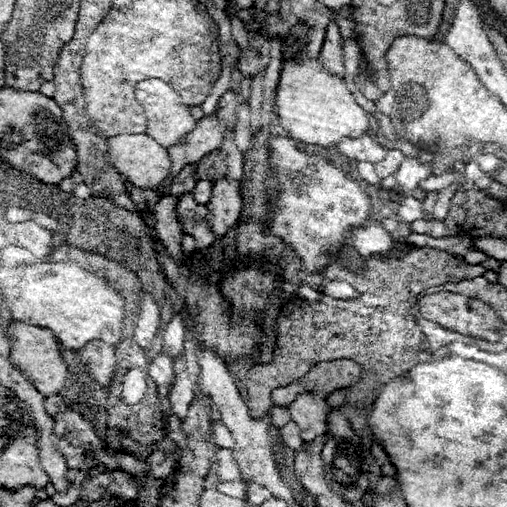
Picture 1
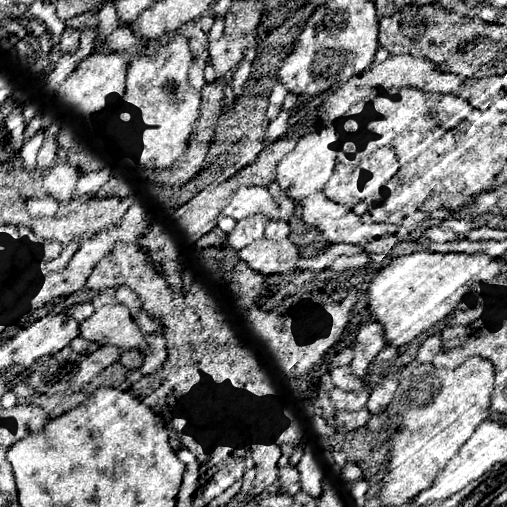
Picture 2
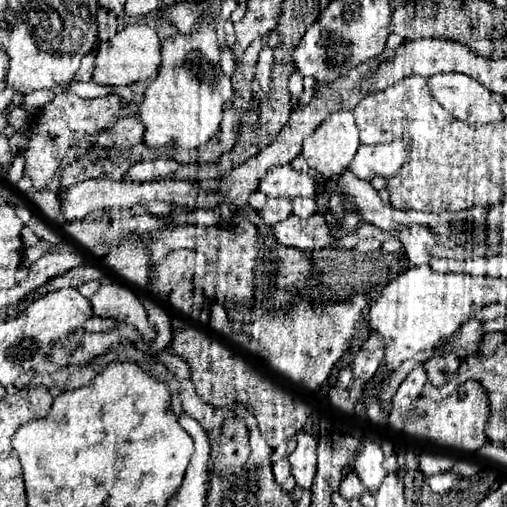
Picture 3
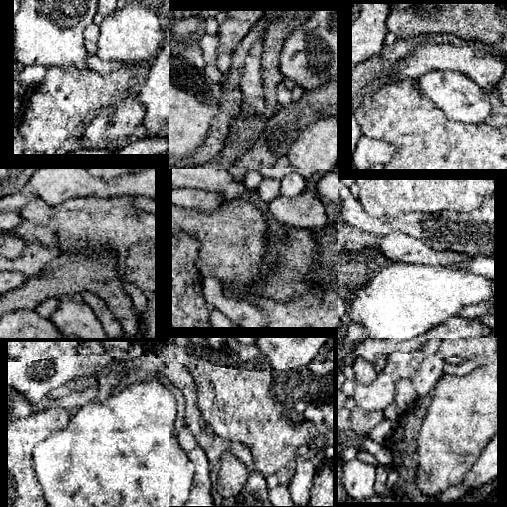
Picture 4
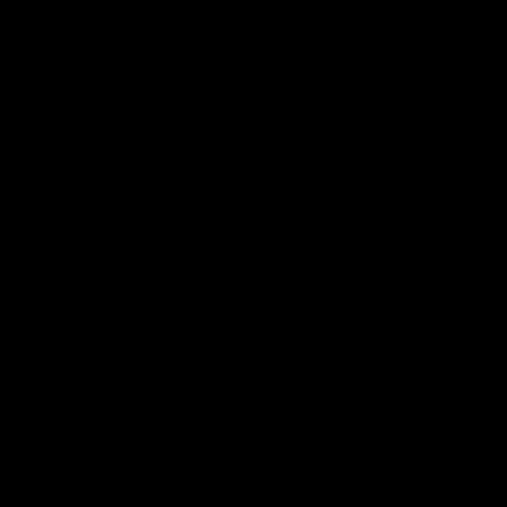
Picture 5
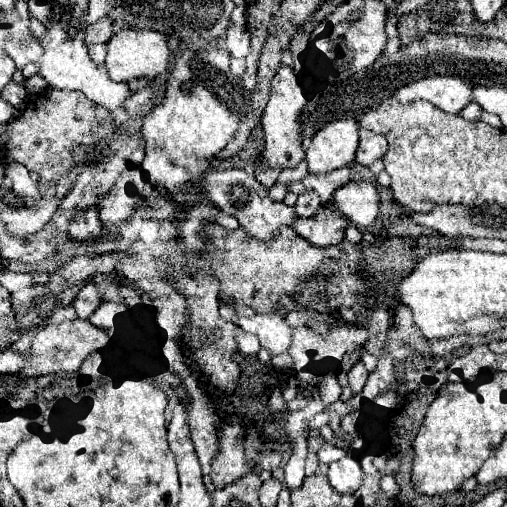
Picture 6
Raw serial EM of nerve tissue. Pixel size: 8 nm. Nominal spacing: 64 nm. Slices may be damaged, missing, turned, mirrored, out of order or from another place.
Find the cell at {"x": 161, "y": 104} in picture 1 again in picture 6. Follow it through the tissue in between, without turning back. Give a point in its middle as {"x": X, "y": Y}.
{"x": 372, "y": 147}

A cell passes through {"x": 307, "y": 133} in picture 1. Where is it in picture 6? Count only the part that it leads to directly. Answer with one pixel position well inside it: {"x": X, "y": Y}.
{"x": 451, "y": 293}

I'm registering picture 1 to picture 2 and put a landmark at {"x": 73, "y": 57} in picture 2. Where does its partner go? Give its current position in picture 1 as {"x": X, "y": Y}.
{"x": 5, "y": 371}

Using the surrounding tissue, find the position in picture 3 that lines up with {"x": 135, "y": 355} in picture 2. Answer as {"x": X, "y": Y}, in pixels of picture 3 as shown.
{"x": 140, "y": 334}

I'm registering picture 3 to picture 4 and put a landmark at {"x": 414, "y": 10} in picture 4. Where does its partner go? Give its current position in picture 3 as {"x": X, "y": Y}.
{"x": 415, "y": 12}

